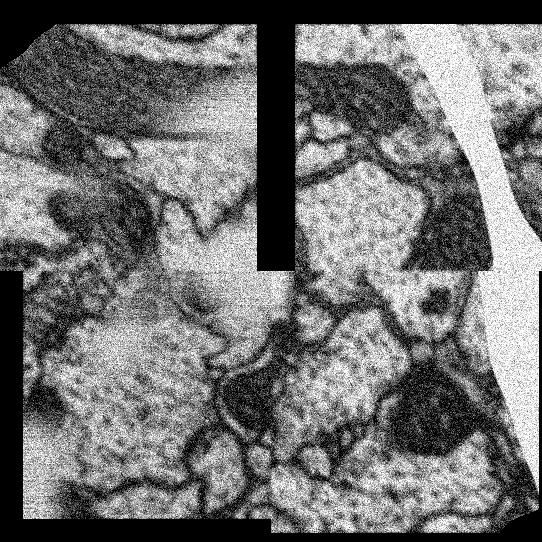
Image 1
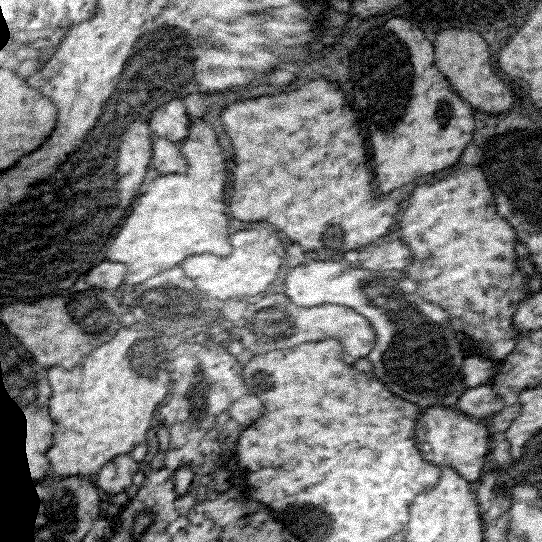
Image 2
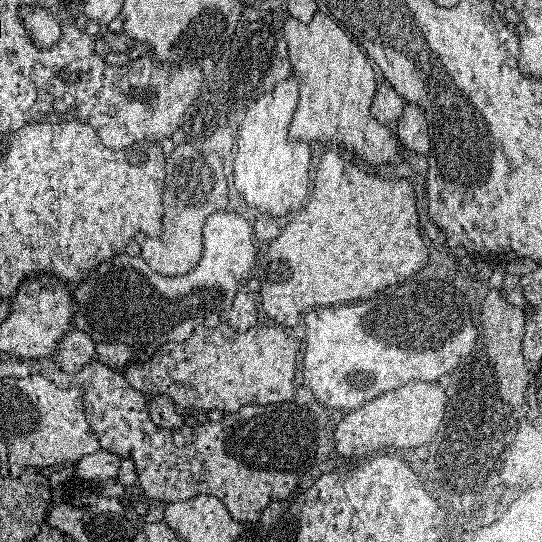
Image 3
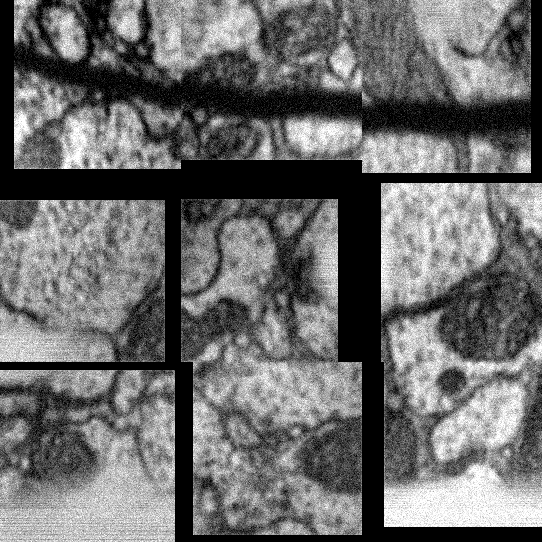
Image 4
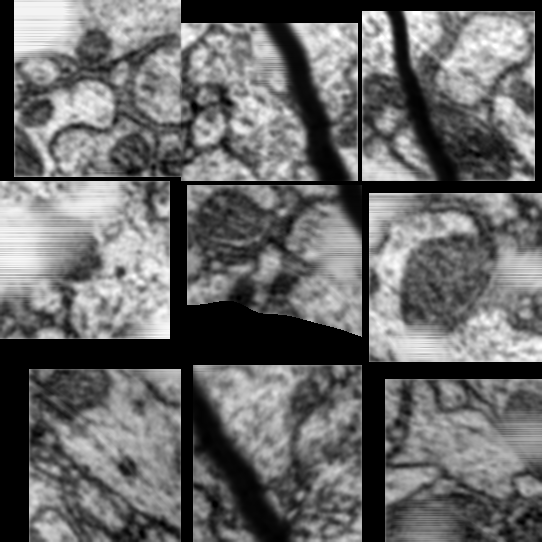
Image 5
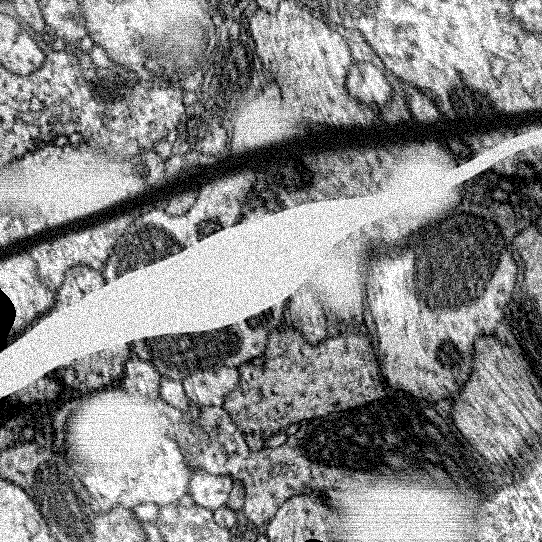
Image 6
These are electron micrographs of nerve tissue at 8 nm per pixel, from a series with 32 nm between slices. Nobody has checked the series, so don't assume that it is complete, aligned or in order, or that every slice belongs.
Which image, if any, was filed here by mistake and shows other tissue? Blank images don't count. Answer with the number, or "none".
none

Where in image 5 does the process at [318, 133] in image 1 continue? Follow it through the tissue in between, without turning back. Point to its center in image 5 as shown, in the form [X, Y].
[43, 296]

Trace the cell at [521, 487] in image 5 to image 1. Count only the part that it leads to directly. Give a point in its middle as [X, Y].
[112, 148]

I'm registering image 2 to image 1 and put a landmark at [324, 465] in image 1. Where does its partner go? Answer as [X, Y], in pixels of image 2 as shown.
[537, 303]

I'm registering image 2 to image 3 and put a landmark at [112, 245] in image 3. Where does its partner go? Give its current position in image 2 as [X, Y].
[369, 384]

